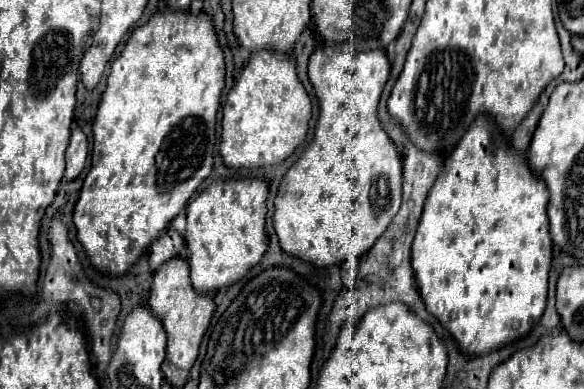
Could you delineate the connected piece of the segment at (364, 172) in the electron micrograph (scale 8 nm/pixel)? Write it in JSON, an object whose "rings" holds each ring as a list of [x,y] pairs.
{"rings":[[[343,43],[340,47],[321,44],[310,55],[308,79],[318,97],[320,115],[314,139],[302,157],[288,169],[274,199],[272,221],[284,253],[316,267],[356,261],[372,249],[398,213],[402,195],[402,157],[376,115],[378,99],[388,75],[390,61],[382,49],[353,53],[349,43]]]}

